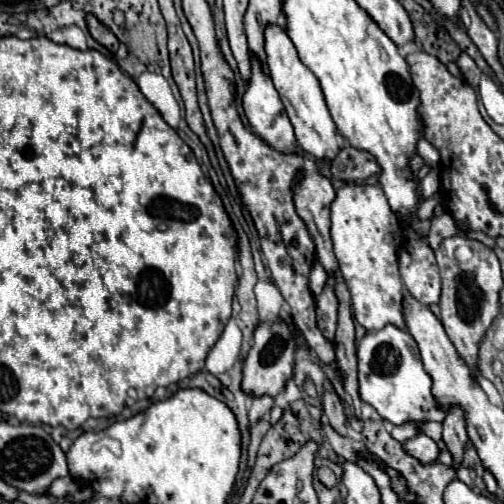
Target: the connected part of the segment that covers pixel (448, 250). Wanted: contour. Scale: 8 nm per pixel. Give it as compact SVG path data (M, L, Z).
M453 235L441 241L439 249L435 251L437 265L443 279L443 291L441 291L441 323L459 351L459 355L465 359L465 363L475 371L477 365L477 349L479 343L493 323L495 315L499 313L499 289L503 287L501 279L501 267L497 255L485 247L479 241Z

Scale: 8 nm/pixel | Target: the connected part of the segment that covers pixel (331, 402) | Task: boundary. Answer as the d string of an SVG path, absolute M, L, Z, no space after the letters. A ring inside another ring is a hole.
M323 387L323 413L325 413L325 419L333 425L333 429L341 435L347 433L347 419L345 419L345 411L343 411L343 403L341 399L329 389L329 387Z

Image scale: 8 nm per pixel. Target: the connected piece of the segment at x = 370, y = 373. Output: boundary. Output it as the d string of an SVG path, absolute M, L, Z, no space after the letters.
M385 325L379 331L369 331L357 347L357 357L361 399L373 405L383 419L391 421L393 425L401 425L411 419L443 423L445 413L431 393L433 381L423 369L415 339L407 331L401 331L395 325Z

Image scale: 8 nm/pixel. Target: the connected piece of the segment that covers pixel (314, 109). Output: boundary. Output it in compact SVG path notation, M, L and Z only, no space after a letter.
M277 23L265 27L265 53L267 53L267 67L269 67L269 73L271 73L271 81L277 89L277 93L281 95L285 111L287 111L293 127L295 127L297 143L309 155L313 155L317 159L335 159L335 155L343 147L343 137L339 135L339 131L337 131L337 127L335 127L335 123L329 115L329 109L325 105L319 81L301 63L301 59L295 51L295 45L291 43L285 29Z

